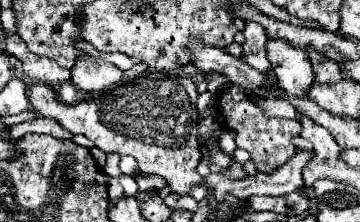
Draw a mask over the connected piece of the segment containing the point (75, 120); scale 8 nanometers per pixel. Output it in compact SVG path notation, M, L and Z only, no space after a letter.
M146 73L106 89L96 99L74 105L58 101L56 89L52 85L34 83L30 87L28 99L36 113L58 121L72 135L86 135L100 151L132 155L138 161L142 173L162 177L176 193L188 193L190 185L200 181L200 175L196 173L196 165L200 161L200 151L196 157L198 93L196 85L186 75L170 79L162 73Z

